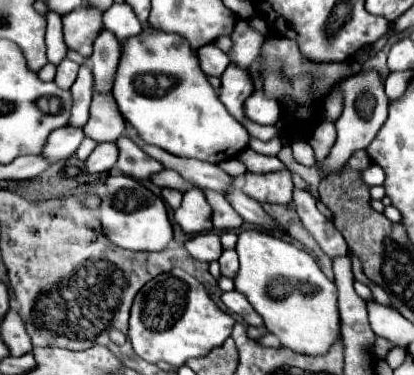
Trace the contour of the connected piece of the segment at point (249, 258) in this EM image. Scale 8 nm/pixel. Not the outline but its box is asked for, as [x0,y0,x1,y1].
[235,228,339,354]

